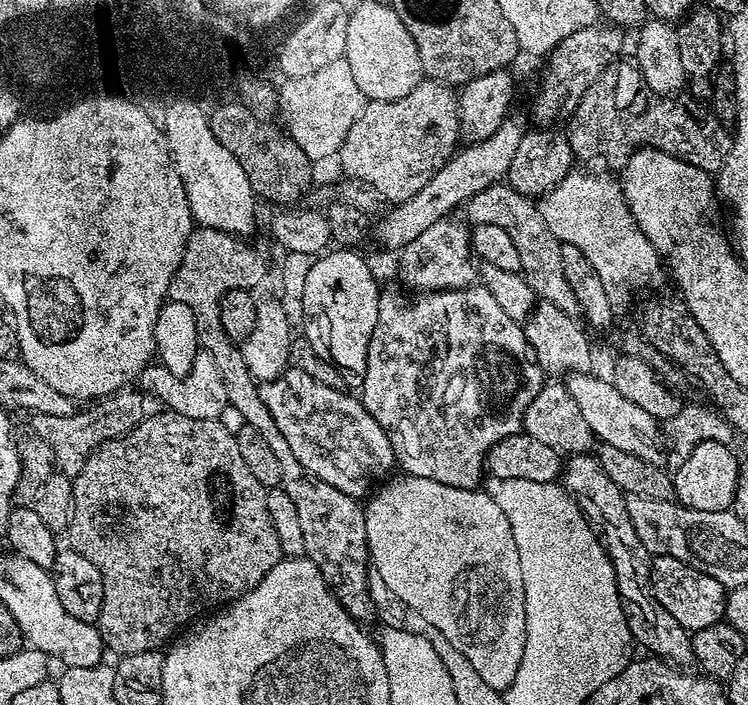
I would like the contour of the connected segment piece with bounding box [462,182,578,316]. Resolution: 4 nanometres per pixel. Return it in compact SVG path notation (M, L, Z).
M499 182L470 197L463 205L462 216L472 226L493 224L501 230L506 230L506 234L510 234L518 250L520 272L526 278L533 294L540 300L554 302L554 306L558 306L558 310L562 310L568 316L577 315L574 290L570 290L570 282L566 282L562 270L561 243L554 234L550 234L533 197L518 194L518 190L514 190L506 182Z

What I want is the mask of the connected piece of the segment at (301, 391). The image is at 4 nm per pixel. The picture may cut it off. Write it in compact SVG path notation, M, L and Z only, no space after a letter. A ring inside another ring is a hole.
M293 367L278 378L267 381L260 390L266 410L270 410L270 418L274 418L282 438L286 438L290 450L294 450L294 458L302 462L304 469L322 482L338 486L342 494L364 498L377 487L376 480L383 481L389 475L387 472L396 464L396 455L390 446L390 438L386 438L386 430L382 430L382 426L378 426L378 422L374 422L374 418L364 409L364 401L355 395L348 395L347 391L330 390L330 386L314 382L310 374L302 374L302 370Z

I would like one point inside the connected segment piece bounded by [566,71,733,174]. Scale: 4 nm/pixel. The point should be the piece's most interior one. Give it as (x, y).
(600, 130)

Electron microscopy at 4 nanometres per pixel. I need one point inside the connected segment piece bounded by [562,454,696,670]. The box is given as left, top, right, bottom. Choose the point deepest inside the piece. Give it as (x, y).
(604, 505)

